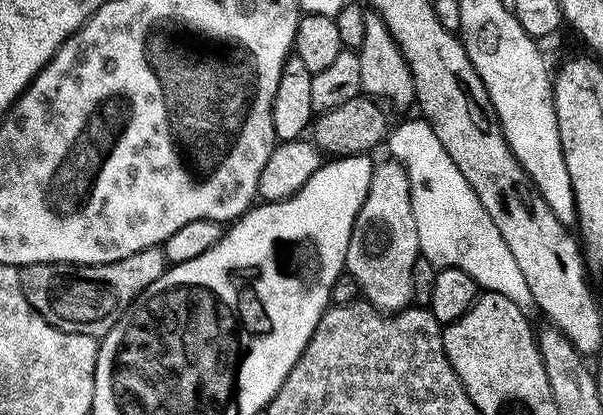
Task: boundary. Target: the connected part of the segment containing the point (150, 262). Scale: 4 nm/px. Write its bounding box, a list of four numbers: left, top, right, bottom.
[18,246,167,338]

